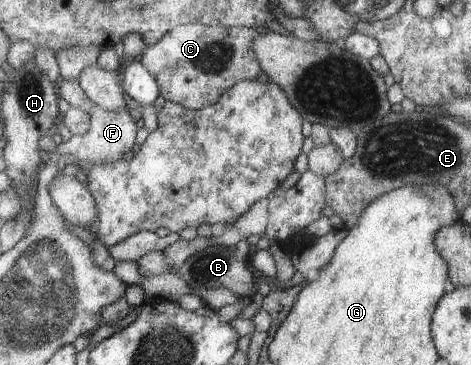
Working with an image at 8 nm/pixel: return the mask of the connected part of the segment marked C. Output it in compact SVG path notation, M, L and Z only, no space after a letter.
M181 24L163 34L154 46L146 48L141 61L148 72L155 76L159 84L159 95L165 101L179 104L185 109L199 109L218 101L227 88L243 80L251 81L263 72L254 51L255 38L260 33L261 30L246 27Z

